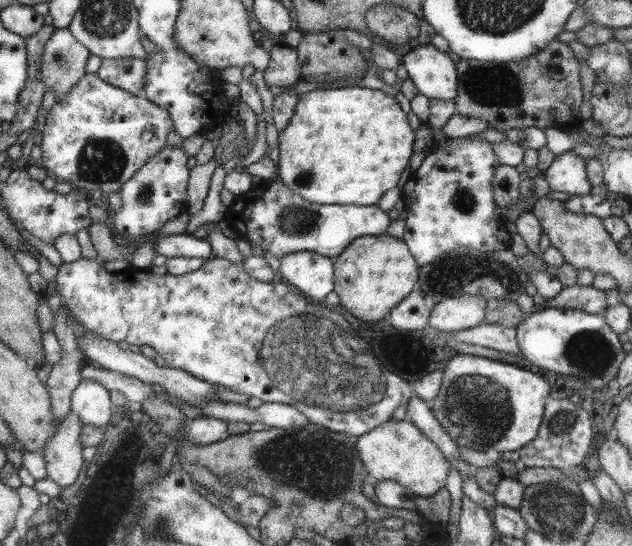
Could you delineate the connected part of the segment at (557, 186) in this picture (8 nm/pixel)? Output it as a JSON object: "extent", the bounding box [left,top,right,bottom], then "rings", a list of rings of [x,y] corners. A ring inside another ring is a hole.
{"extent":[542,151,591,196],"rings":[[[573,151],[555,155],[548,168],[542,172],[551,191],[583,196],[589,195],[591,184],[586,177],[584,159]]]}

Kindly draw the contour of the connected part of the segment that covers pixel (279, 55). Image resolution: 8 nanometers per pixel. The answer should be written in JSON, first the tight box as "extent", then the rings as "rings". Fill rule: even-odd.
{"extent":[263,44,301,87],"rings":[[[273,44],[268,52],[268,65],[263,70],[265,86],[283,87],[287,83],[299,82],[301,70],[297,64],[296,50],[289,46]]]}

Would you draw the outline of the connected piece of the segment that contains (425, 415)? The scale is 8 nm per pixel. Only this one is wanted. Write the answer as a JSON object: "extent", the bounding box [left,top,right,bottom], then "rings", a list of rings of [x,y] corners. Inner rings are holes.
{"extent":[404,394,459,463],"rings":[[[414,394],[413,398],[409,398],[409,402],[406,404],[404,419],[417,426],[417,430],[420,430],[421,434],[425,435],[425,438],[436,444],[444,454],[447,463],[450,458],[459,457],[455,442],[448,436],[440,422],[431,412],[428,402],[421,400]]]}

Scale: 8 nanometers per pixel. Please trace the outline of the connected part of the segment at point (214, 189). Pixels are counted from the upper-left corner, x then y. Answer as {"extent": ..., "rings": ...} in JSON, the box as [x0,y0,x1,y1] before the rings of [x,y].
{"extent":[185,167,228,234],"rings":[[[215,167],[213,172],[213,178],[211,178],[211,186],[209,186],[209,194],[205,196],[202,202],[202,207],[197,214],[192,214],[189,216],[187,225],[185,228],[186,234],[191,234],[196,228],[199,228],[203,224],[217,223],[221,221],[227,214],[228,207],[224,206],[221,201],[219,201],[219,192],[221,192],[222,182],[223,182],[223,168]]]}

